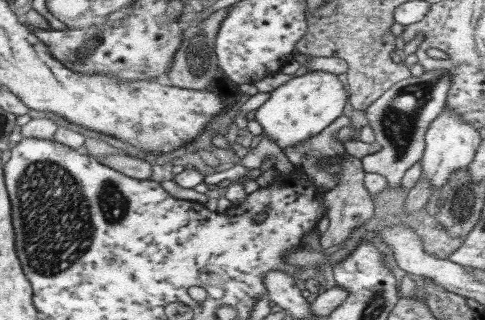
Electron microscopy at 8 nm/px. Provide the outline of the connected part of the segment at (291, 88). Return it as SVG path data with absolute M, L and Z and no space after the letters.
M308 72L275 88L269 100L255 112L254 120L263 127L263 134L269 136L269 140L273 140L280 149L295 148L323 132L342 115L349 98L347 90L338 76L331 72Z

